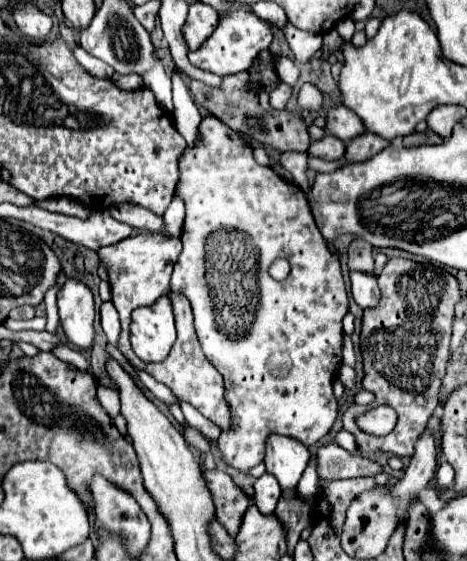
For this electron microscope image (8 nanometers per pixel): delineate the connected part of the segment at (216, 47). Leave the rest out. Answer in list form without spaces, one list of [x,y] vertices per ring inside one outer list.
[[[241,9],[231,11],[227,17],[221,19],[219,27],[213,31],[213,35],[207,41],[197,51],[189,53],[189,61],[191,61],[191,65],[195,65],[203,71],[217,73],[219,77],[233,75],[239,71],[247,71],[253,65],[257,53],[271,45],[271,39],[273,39],[271,27],[263,19],[259,19],[253,13],[241,11]]]

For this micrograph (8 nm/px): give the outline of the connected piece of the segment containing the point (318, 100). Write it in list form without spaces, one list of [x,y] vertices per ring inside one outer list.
[[[303,83],[303,87],[297,93],[297,101],[301,111],[319,111],[323,107],[323,93],[313,83]]]

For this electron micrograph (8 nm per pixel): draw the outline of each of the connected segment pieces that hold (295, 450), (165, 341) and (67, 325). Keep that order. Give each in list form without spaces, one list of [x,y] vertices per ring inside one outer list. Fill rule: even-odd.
[[[271,435],[265,443],[265,465],[273,473],[283,489],[291,489],[299,483],[303,469],[309,463],[309,451],[293,437]]]
[[[169,295],[151,307],[139,307],[131,319],[131,345],[141,361],[161,361],[173,347],[173,309]]]
[[[67,279],[63,287],[57,291],[57,305],[61,327],[67,339],[77,347],[89,347],[93,343],[93,293],[91,289],[79,279]]]

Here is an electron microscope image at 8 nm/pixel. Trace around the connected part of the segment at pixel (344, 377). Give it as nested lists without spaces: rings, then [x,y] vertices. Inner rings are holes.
[[[342,362],[338,369],[338,378],[344,384],[346,389],[352,389],[355,383],[355,371],[351,366]]]

